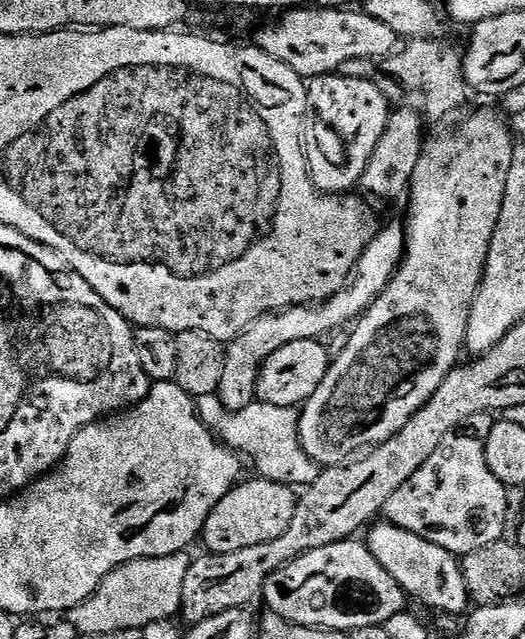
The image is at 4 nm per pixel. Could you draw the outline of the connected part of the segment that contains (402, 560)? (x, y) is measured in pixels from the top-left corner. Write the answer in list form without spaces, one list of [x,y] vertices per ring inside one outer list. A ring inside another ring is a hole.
[[[388,521],[378,522],[370,526],[368,531],[367,546],[370,553],[377,558],[379,565],[383,565],[383,569],[387,569],[387,573],[391,573],[391,577],[395,577],[406,596],[413,598],[414,595],[427,606],[450,611],[453,615],[459,614],[465,606],[470,606],[469,590],[458,556]]]

